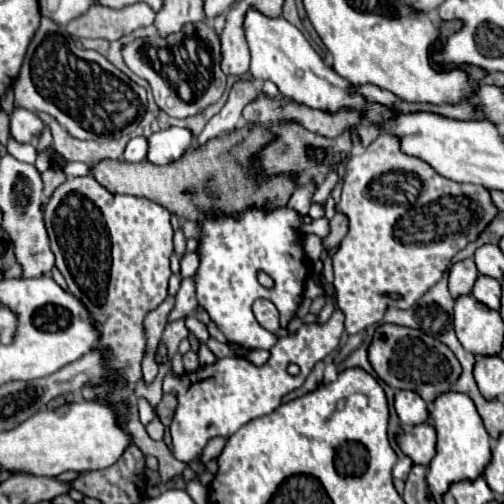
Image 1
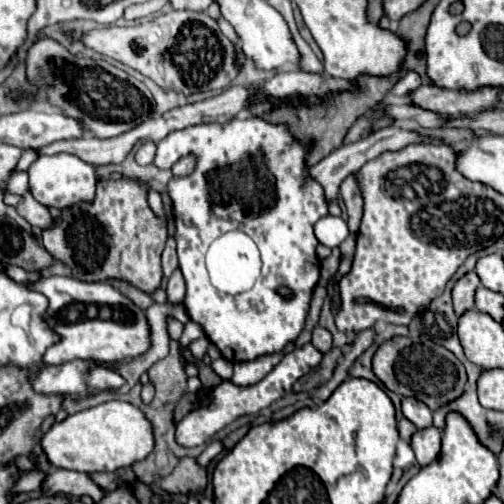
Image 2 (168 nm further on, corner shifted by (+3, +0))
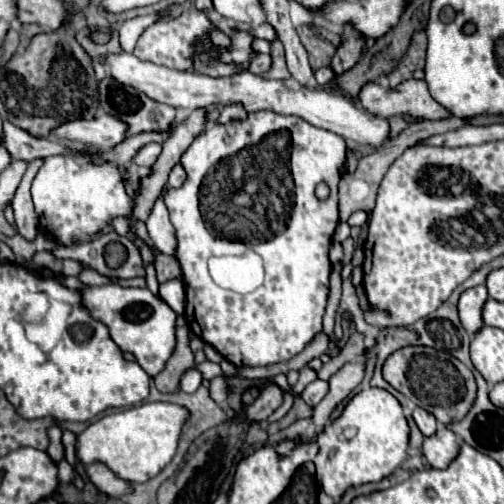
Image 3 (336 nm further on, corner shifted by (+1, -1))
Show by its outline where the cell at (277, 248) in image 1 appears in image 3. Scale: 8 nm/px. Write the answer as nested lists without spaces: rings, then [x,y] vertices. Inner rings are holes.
[[[274,111],[248,113],[248,119],[230,121],[226,125],[210,123],[180,157],[180,165],[188,175],[184,187],[180,187],[184,193],[164,193],[164,203],[170,211],[170,221],[178,239],[176,259],[182,267],[188,297],[184,317],[188,327],[204,339],[204,343],[212,345],[236,367],[288,361],[322,331],[330,277],[328,249],[338,225],[338,169],[344,165],[344,159],[346,143],[340,135],[314,127],[296,115],[274,115]],[[320,181],[330,187],[330,195],[324,201],[314,195]],[[214,199],[220,201],[220,213],[202,213],[202,207],[210,205]],[[234,241],[242,241],[264,259],[264,283],[248,295],[218,287],[210,279],[206,267],[206,261],[212,255],[232,255]]]

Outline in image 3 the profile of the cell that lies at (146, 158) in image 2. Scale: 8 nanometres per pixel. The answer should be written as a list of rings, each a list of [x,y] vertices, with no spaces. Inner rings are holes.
[[[148,143],[148,145],[144,145],[144,147],[138,151],[138,155],[134,157],[134,161],[136,161],[138,165],[152,167],[152,165],[156,163],[160,151],[162,151],[162,145],[160,145],[160,143]]]

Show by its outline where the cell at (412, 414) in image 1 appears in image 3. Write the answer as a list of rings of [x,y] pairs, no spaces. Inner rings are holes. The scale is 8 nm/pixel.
[[[416,407],[414,413],[412,413],[412,417],[414,417],[414,421],[416,421],[416,425],[420,427],[420,431],[422,431],[424,437],[436,433],[436,425],[438,425],[438,423],[436,423],[436,417],[434,417],[432,413],[428,413],[428,411],[422,409],[422,407]]]

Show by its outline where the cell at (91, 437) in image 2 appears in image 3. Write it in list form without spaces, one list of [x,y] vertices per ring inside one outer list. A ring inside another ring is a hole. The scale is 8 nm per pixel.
[[[140,403],[136,407],[104,415],[76,437],[76,457],[84,463],[106,463],[114,475],[130,483],[144,483],[158,475],[174,457],[182,425],[188,417],[184,407],[172,403]]]

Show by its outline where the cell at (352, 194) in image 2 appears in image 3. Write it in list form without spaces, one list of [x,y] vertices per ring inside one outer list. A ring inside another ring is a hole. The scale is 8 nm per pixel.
[[[448,117],[448,119],[436,119],[436,121],[428,121],[428,119],[422,119],[422,121],[416,121],[416,123],[410,123],[400,135],[396,137],[390,137],[386,143],[378,145],[372,149],[370,155],[362,157],[358,161],[358,167],[354,173],[346,173],[342,175],[340,179],[340,185],[338,185],[338,197],[340,197],[340,219],[346,221],[354,211],[366,211],[370,213],[374,209],[374,201],[376,201],[376,191],[378,191],[378,185],[386,173],[386,169],[390,167],[390,163],[402,155],[402,151],[406,151],[410,145],[414,145],[416,141],[420,139],[426,139],[430,135],[438,135],[438,133],[446,133],[446,131],[452,131],[452,129],[458,129],[462,125],[466,125],[470,119],[466,117]]]

